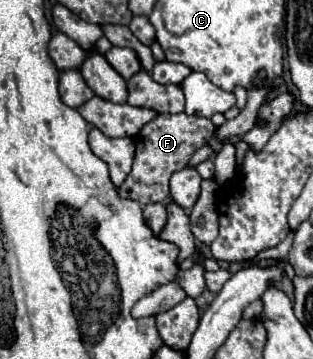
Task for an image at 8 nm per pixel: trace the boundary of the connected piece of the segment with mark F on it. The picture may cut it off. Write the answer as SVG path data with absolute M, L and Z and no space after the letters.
M161 113L153 121L149 121L139 135L133 137L135 141L135 161L133 169L127 175L125 183L119 187L119 195L123 199L139 201L141 205L149 203L165 203L169 199L169 179L175 171L189 165L193 153L207 145L215 133L215 125L211 119L185 115L185 113Z

